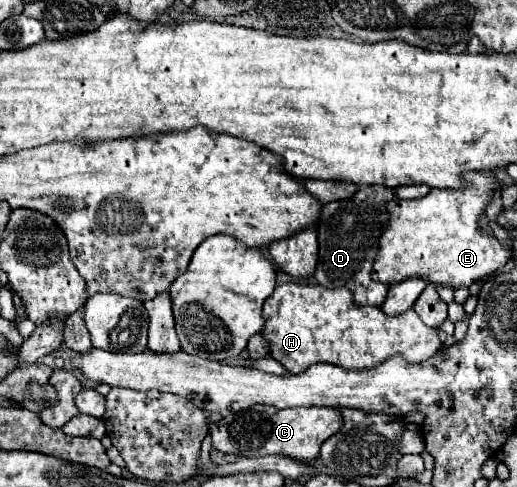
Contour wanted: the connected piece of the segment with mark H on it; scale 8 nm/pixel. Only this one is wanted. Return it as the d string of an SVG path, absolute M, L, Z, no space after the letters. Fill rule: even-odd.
M279 285L265 301L263 315L263 335L271 343L271 357L291 373L303 373L315 363L363 371L377 367L393 355L401 355L409 363L423 363L443 347L437 329L429 329L413 309L405 315L389 317L379 307L357 307L353 305L353 295L345 287Z

